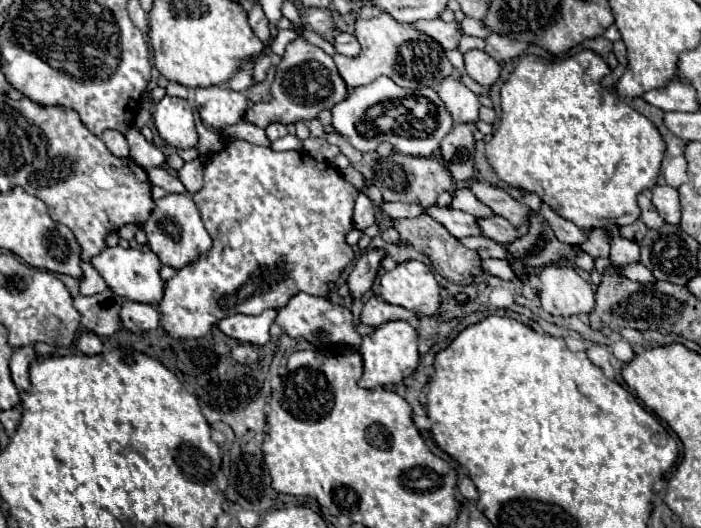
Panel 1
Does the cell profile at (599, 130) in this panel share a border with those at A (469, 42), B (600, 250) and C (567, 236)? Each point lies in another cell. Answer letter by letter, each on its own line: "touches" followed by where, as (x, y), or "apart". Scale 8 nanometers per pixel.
A: apart
B: touches (594, 228)
C: touches (563, 217)

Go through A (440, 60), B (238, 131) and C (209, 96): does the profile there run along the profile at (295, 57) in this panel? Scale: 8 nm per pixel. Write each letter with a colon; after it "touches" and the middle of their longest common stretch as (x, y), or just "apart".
A: touches (343, 78)
B: touches (253, 123)
C: touches (246, 111)

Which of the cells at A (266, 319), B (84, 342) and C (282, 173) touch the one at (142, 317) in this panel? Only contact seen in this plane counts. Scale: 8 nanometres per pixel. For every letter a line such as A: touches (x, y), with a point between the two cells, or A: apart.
A: apart
B: apart
C: touches (160, 314)

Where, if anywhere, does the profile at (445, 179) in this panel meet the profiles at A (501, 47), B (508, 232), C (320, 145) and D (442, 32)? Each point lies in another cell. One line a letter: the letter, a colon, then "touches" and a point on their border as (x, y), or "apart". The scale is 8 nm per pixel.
A: apart
B: apart
C: touches (332, 143)
D: apart

